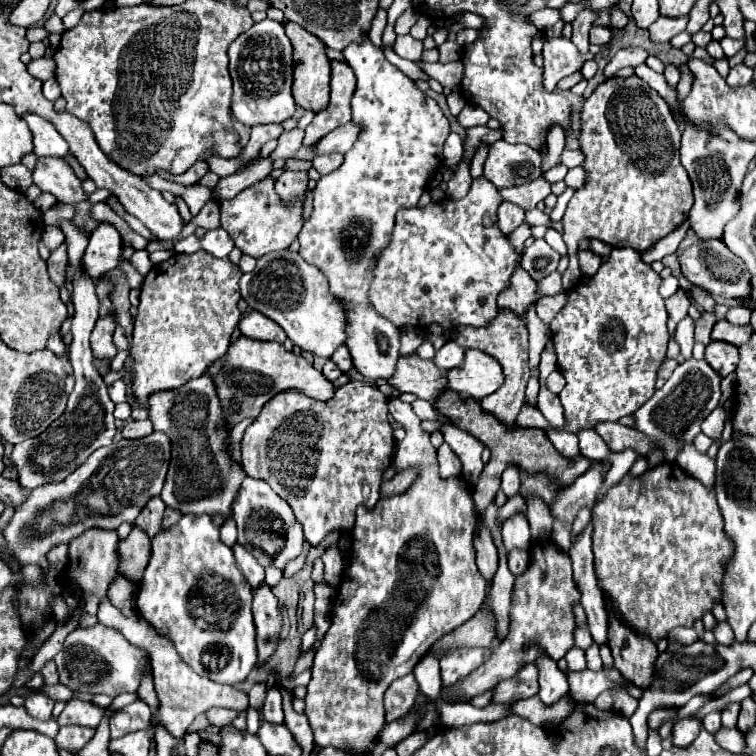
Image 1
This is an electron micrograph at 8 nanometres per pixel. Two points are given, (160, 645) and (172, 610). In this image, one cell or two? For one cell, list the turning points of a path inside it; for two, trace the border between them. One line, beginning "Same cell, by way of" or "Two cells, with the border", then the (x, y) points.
Two cells, with the border (137, 614), (143, 616), (161, 634), (168, 636), (173, 641), (181, 658), (191, 668), (194, 668), (197, 674), (210, 678), (215, 682), (230, 685)

